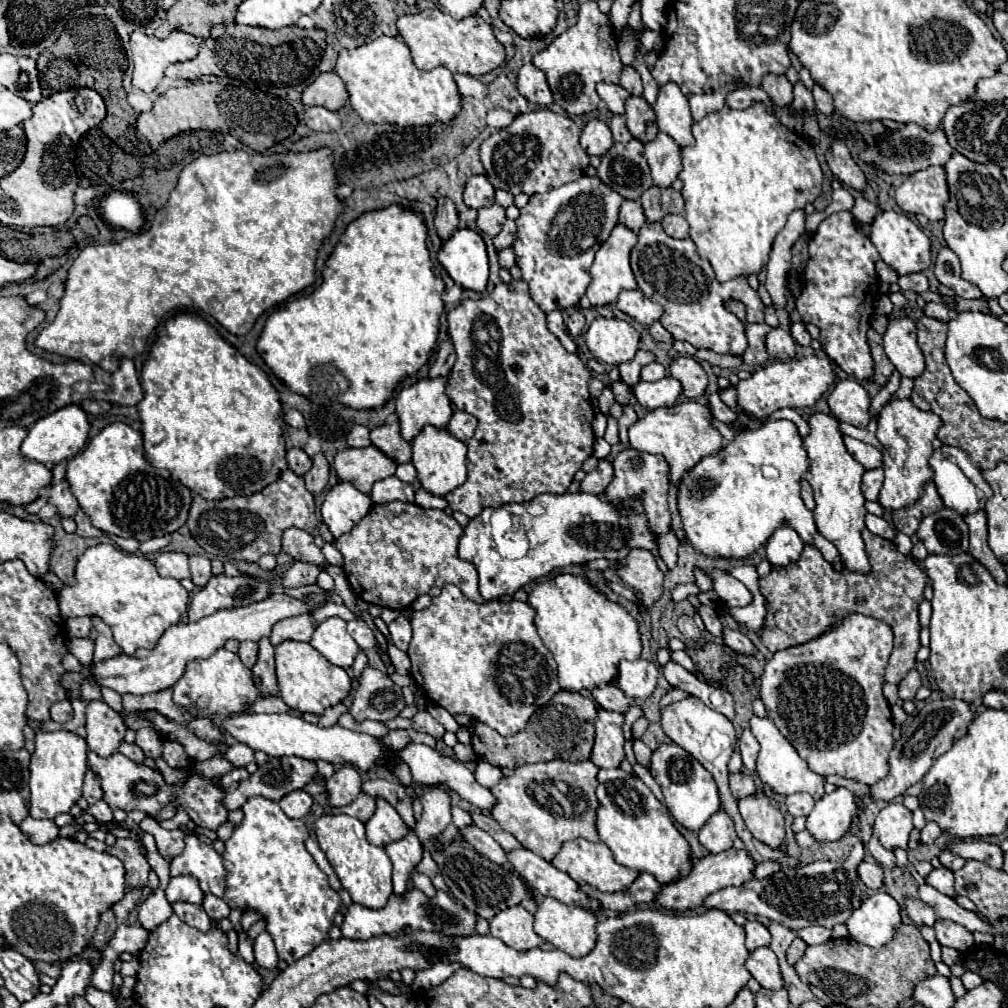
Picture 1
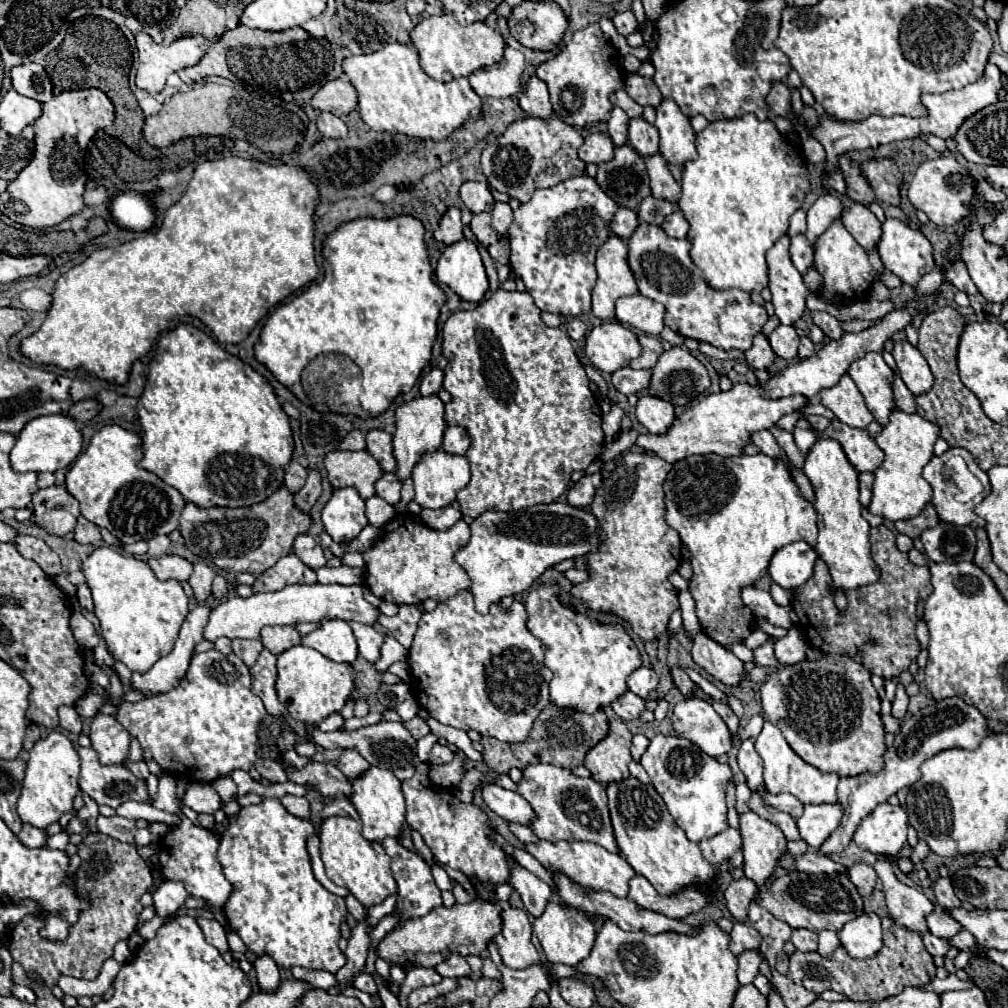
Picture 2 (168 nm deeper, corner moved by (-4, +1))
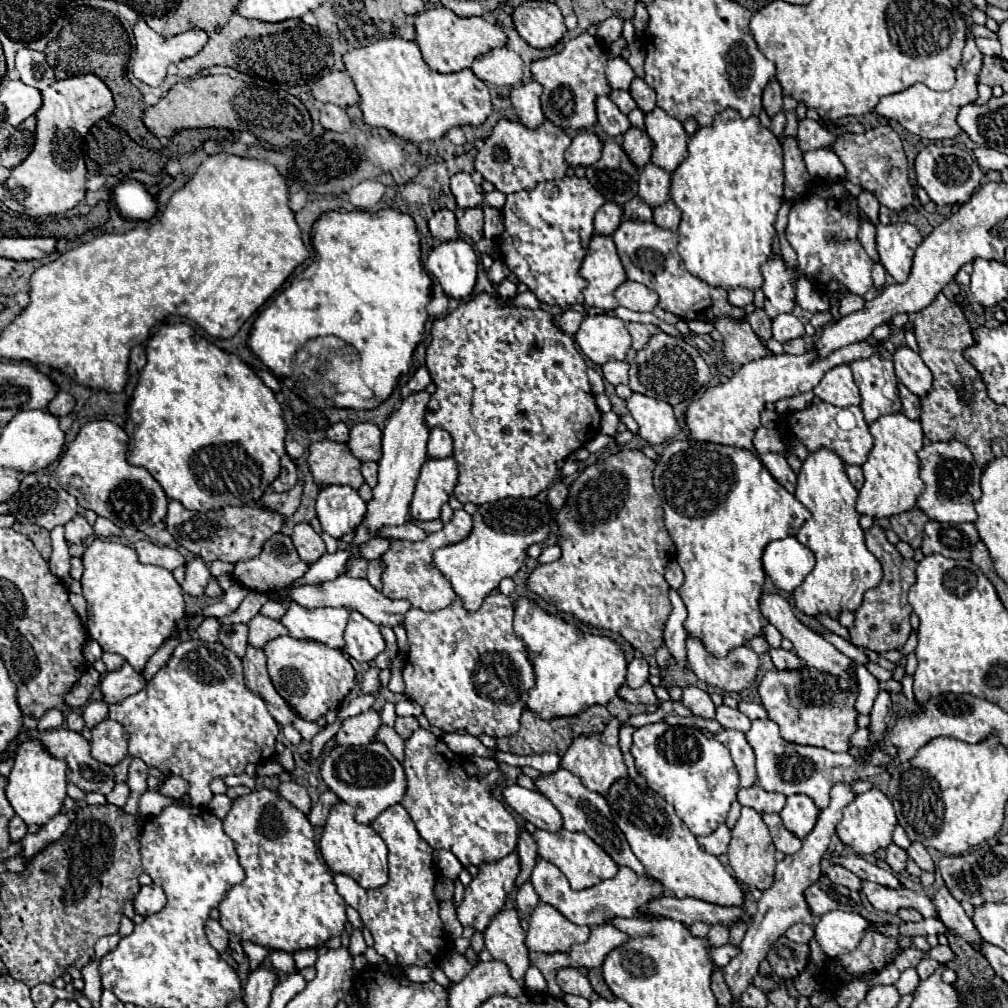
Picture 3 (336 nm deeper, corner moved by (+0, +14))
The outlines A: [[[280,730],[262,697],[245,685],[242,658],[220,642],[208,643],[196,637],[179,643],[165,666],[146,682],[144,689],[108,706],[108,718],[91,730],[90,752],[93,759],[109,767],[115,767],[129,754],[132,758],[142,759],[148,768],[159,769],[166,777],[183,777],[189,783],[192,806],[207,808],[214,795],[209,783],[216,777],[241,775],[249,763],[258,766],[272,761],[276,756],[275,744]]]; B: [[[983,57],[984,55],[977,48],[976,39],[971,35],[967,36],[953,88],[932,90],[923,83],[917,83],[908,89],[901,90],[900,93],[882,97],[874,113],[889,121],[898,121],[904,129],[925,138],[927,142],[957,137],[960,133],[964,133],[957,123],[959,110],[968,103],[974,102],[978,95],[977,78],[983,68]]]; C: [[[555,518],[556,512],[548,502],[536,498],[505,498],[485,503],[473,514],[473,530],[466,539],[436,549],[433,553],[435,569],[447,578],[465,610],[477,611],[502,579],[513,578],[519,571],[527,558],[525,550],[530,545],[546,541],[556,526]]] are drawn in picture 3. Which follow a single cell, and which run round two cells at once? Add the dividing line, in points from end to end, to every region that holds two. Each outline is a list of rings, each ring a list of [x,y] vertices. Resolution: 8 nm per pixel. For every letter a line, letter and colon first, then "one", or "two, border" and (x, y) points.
A: two, border (107, 718), (116, 720), (123, 727), (127, 738), (128, 753)
B: one
C: one

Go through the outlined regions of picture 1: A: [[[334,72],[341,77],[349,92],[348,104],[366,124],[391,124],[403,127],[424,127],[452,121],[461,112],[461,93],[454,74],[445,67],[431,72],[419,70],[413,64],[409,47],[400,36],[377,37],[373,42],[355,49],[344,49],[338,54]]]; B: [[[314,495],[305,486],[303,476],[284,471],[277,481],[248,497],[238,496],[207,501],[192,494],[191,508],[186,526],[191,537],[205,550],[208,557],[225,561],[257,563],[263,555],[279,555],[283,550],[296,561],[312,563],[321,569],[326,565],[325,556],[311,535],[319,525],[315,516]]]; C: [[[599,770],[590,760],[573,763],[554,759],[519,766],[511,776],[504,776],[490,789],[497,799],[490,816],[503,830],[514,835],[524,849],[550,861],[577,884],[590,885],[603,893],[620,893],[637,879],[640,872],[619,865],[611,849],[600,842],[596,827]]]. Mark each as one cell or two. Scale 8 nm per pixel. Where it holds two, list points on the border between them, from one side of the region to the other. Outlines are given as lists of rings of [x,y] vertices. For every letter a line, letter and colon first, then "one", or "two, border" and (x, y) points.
A: one
B: two, border (310, 534), (304, 529), (290, 526), (282, 533), (282, 549)
C: two, border (599, 842), (592, 842), (582, 837), (567, 840), (550, 862)

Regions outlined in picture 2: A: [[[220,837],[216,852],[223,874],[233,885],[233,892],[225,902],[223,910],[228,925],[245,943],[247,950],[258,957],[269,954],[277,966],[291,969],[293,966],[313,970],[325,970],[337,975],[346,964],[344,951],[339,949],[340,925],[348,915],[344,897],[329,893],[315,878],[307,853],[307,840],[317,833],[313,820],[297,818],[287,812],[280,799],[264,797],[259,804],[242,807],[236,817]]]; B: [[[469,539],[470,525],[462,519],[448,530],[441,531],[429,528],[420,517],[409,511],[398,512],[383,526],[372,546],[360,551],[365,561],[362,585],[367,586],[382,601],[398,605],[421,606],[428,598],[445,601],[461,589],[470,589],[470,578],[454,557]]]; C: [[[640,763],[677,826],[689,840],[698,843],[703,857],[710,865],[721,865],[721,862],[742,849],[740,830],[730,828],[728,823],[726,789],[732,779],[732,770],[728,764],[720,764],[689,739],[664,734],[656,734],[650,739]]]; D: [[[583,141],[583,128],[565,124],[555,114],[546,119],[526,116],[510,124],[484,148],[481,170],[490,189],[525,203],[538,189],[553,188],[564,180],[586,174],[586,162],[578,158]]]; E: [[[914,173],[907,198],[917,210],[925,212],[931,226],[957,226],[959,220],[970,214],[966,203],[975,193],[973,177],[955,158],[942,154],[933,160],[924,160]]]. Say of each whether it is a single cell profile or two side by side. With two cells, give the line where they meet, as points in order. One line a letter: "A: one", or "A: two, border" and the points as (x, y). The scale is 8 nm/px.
A: one
B: one
C: two, border (729, 827), (709, 837), (704, 837), (698, 843)
D: one
E: one

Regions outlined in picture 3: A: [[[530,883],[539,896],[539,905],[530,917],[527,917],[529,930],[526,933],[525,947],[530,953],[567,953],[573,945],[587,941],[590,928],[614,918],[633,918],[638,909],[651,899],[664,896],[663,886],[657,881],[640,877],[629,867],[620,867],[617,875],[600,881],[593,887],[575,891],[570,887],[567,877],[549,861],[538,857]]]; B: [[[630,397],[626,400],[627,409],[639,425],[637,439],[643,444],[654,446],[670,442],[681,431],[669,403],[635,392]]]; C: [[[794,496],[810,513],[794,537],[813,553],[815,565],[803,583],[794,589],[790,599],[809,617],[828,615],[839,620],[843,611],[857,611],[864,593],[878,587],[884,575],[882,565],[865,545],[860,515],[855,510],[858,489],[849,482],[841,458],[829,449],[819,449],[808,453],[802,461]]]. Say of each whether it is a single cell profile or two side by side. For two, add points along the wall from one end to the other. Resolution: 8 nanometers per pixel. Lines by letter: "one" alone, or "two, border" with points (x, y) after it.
A: two, border (540, 902), (551, 904), (572, 922), (585, 924), (589, 928)
B: one
C: one

